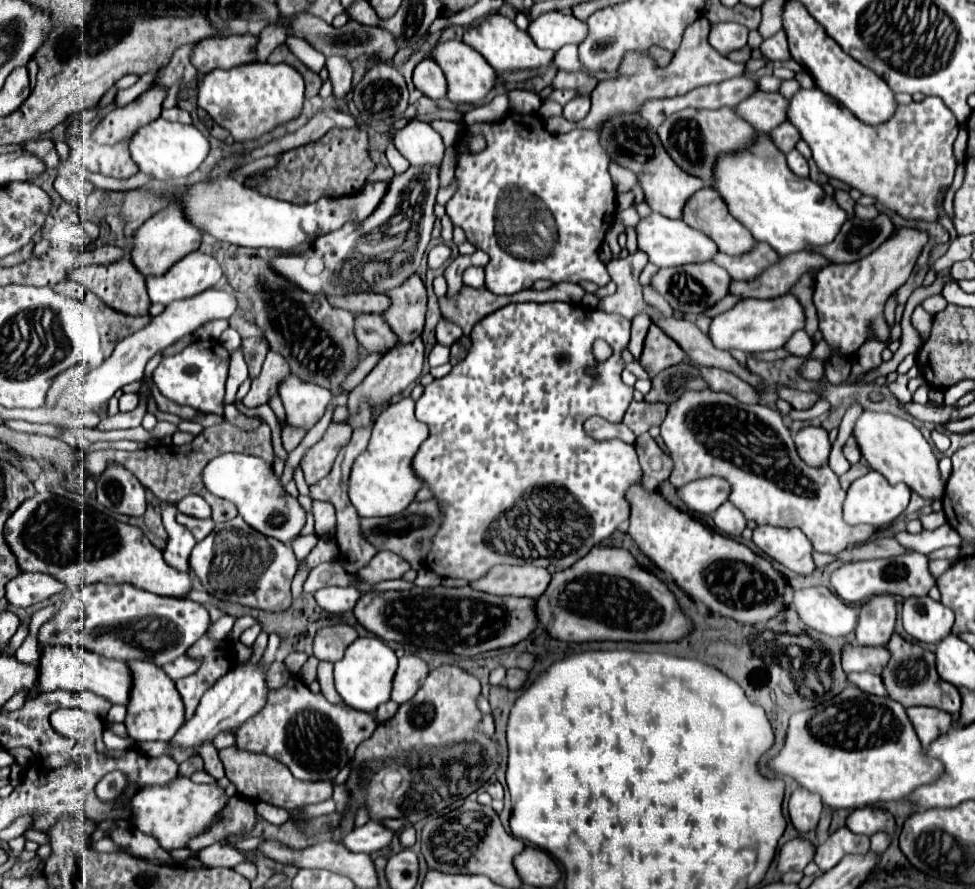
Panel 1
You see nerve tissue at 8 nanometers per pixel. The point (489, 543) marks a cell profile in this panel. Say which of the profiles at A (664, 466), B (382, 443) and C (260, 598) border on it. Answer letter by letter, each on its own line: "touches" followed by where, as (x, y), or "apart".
A: touches (638, 459)
B: touches (420, 445)
C: apart

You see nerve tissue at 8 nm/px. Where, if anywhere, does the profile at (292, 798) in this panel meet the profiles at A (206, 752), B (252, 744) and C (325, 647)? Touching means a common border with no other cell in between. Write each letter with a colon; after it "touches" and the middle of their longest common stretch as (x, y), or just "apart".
A: touches (221, 763)
B: touches (281, 763)
C: apart

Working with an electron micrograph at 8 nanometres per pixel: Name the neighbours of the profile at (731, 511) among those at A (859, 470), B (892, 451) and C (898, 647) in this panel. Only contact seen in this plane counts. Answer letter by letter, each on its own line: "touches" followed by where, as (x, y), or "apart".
A: apart
B: apart
C: apart

